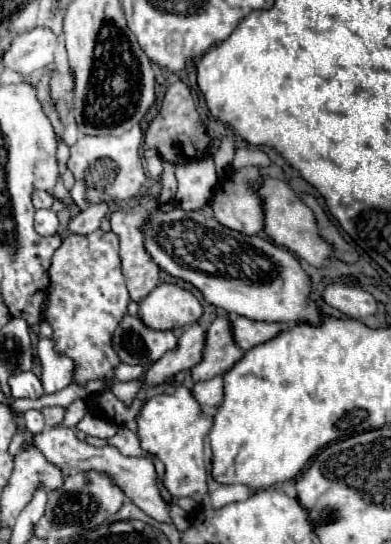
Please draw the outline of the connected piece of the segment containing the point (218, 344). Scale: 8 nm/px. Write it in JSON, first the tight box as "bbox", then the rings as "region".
{"bbox":[191,318,243,382],"region":[[[215,318],[207,328],[203,358],[199,364],[191,368],[191,378],[193,382],[199,382],[199,380],[209,380],[213,376],[219,376],[227,372],[241,356],[243,356],[241,348],[233,344],[229,320]]]}

